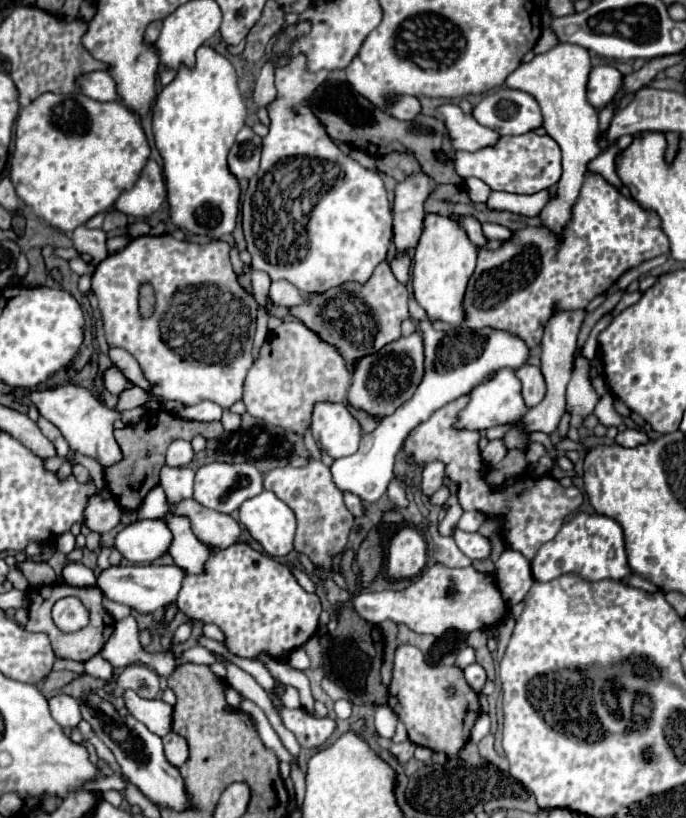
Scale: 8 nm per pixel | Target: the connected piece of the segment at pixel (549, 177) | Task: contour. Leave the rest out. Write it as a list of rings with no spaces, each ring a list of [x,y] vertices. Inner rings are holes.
[[[529,131],[527,135],[499,137],[495,147],[483,147],[483,151],[457,151],[455,153],[455,173],[461,179],[477,177],[491,187],[491,191],[507,191],[517,195],[533,195],[543,189],[553,187],[561,175],[561,151],[553,137],[537,135]]]

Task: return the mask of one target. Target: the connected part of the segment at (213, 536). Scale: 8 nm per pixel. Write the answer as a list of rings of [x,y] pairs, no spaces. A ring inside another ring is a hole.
[[[181,499],[177,503],[167,505],[171,513],[187,517],[195,537],[207,545],[225,549],[231,547],[241,535],[241,527],[233,517],[223,515],[219,511],[211,511],[209,507],[197,503],[195,499]]]

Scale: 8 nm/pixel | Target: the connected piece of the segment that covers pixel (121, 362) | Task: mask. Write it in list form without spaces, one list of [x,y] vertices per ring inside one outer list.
[[[109,349],[109,357],[111,357],[111,361],[127,375],[129,381],[133,381],[133,383],[139,385],[141,389],[149,391],[149,383],[147,383],[147,379],[145,379],[143,373],[141,373],[139,363],[137,363],[127,351],[123,351],[123,349]]]

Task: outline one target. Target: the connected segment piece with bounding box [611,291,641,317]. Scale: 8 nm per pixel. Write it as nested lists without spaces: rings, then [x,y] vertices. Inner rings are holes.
[[[625,292],[625,294],[622,296],[620,302],[616,305],[616,307],[611,312],[613,317],[617,316],[621,311],[626,309],[627,307],[637,303],[639,299],[641,298],[641,293],[639,292]]]

